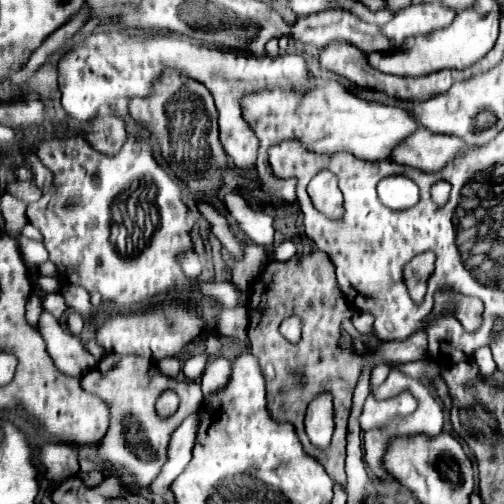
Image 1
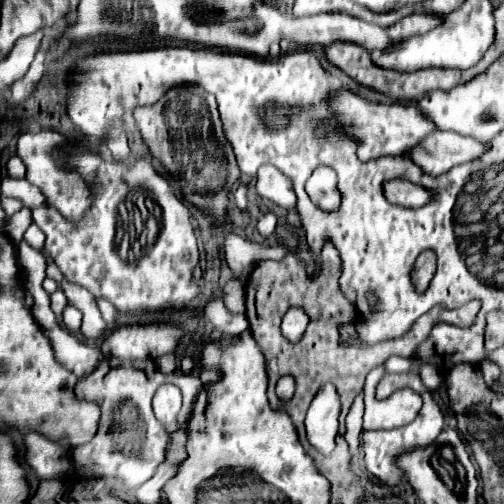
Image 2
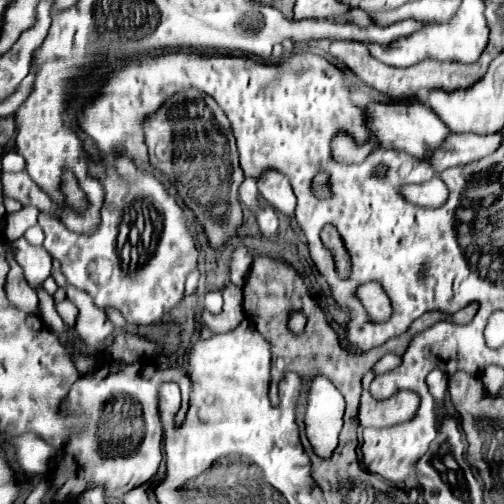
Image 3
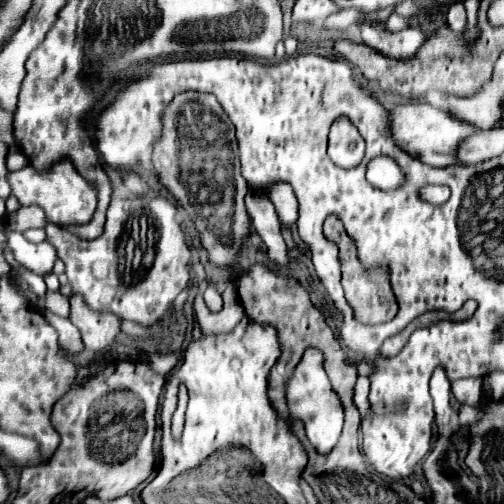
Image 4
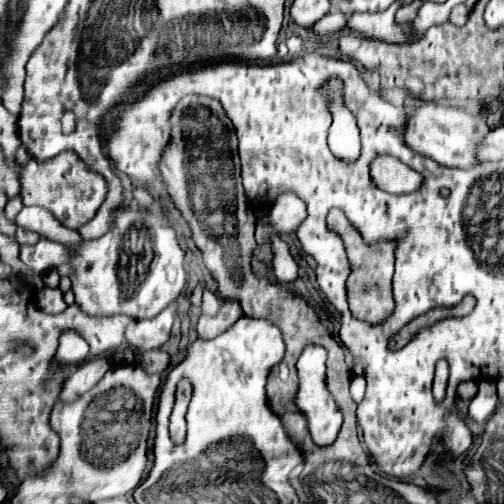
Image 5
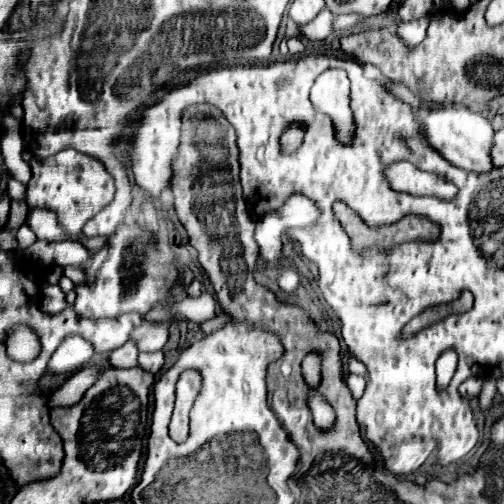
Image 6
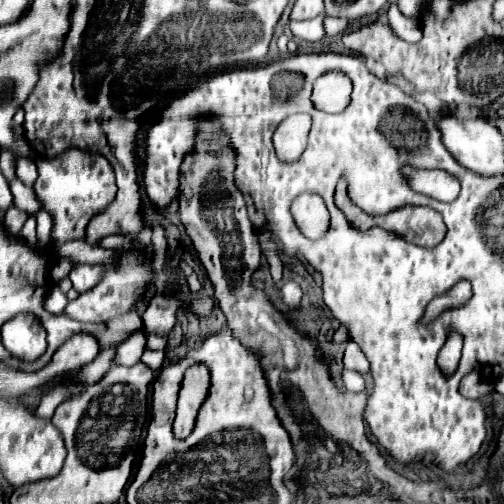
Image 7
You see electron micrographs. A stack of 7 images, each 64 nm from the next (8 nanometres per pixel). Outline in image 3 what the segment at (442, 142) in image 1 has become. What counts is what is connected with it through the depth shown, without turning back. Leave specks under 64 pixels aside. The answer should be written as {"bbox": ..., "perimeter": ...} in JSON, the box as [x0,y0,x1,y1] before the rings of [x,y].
{"bbox":[426,134,500,172],"perimeter":[[[452,134],[448,140],[444,140],[444,148],[432,156],[432,160],[426,160],[434,172],[444,172],[452,166],[470,164],[474,160],[480,160],[484,156],[490,156],[500,144],[500,134],[494,136],[476,136],[476,134]]]}

